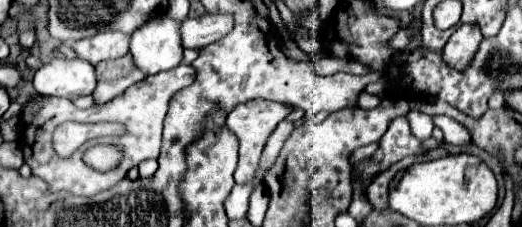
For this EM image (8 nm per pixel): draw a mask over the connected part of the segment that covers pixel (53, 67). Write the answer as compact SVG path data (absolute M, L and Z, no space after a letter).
M51 59L45 63L33 79L35 91L51 97L77 99L91 95L97 87L95 67L81 59Z

